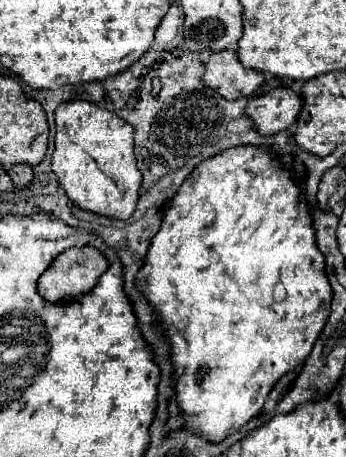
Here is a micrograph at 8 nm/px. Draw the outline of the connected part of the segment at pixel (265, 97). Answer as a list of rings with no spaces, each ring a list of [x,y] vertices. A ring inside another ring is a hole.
[[[274,88],[248,100],[246,114],[256,122],[256,130],[272,136],[296,124],[304,106],[304,98],[292,88]]]

